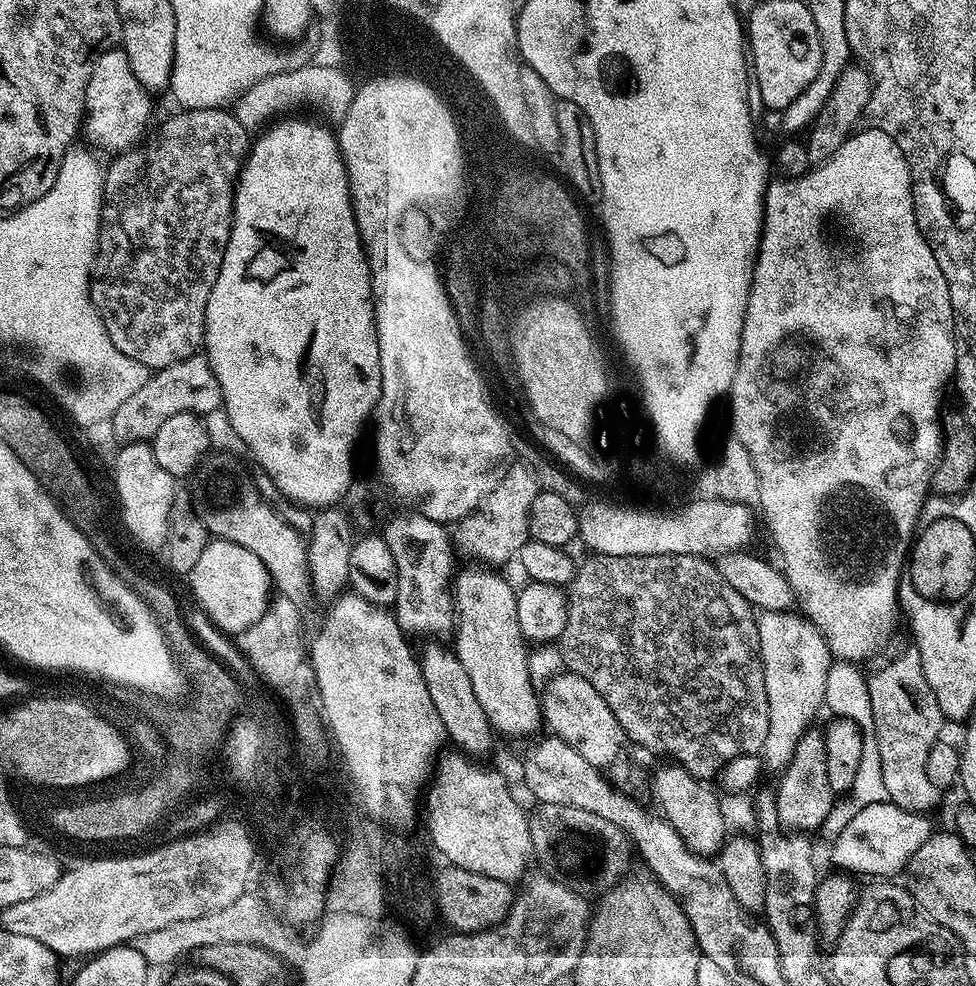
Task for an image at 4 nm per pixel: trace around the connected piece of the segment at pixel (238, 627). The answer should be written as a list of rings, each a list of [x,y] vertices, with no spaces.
[[[209,539],[206,550],[202,550],[190,573],[191,580],[192,596],[200,603],[197,604],[199,611],[227,634],[243,634],[254,626],[267,610],[274,592],[272,578],[266,566],[262,566],[262,558],[229,540]]]

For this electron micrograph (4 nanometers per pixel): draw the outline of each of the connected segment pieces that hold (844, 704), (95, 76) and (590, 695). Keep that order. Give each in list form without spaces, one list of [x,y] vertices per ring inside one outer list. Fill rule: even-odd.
[[[835,661],[829,669],[826,681],[825,707],[828,710],[831,709],[835,717],[850,719],[855,722],[863,734],[862,757],[848,797],[843,799],[846,801],[837,801],[833,805],[830,814],[826,816],[826,821],[820,829],[820,834],[826,837],[826,840],[836,839],[838,834],[846,828],[851,818],[854,818],[858,810],[889,801],[885,783],[882,781],[881,759],[878,757],[876,736],[872,732],[873,711],[870,707],[868,681],[865,673],[860,672],[857,668],[859,667],[851,661]]]
[[[114,47],[102,54],[102,58],[94,62],[94,70],[86,86],[82,132],[83,135],[88,135],[87,143],[101,153],[112,152],[111,154],[119,154],[133,147],[145,135],[144,127],[152,116],[151,99],[153,97],[148,89],[140,85],[138,78],[134,78],[123,50]]]
[[[567,670],[555,675],[542,692],[542,720],[553,735],[566,742],[615,783],[622,784],[620,782],[627,780],[630,774],[630,741],[614,712],[606,705],[606,700],[590,682]]]

